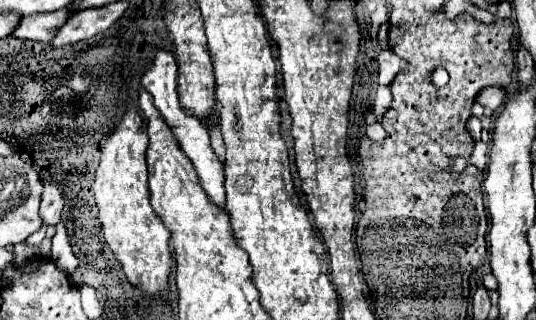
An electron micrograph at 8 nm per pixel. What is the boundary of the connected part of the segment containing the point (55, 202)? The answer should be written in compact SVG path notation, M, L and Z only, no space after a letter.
M45 179L43 183L43 201L41 201L41 219L47 225L57 225L65 207L65 193L55 179Z

